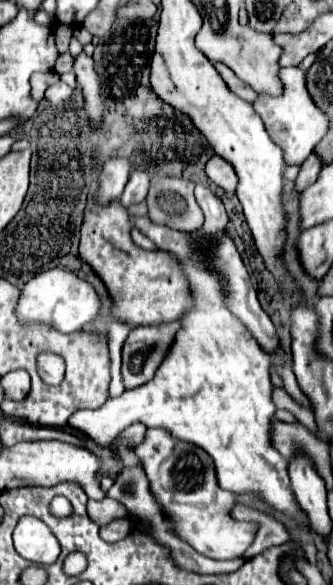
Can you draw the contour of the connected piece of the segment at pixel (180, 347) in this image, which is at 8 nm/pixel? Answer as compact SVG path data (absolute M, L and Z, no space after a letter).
M181 260L181 266L189 282L193 284L197 304L181 320L181 334L177 334L177 342L173 344L169 358L165 358L165 362L161 364L161 370L157 370L155 378L147 384L133 390L125 390L117 398L109 398L97 410L79 410L77 414L73 414L73 420L69 420L69 424L85 432L91 440L95 440L101 446L107 446L113 436L117 436L133 422L141 422L149 428L163 428L171 436L203 448L213 458L217 480L223 490L229 490L237 496L253 494L261 502L291 518L299 528L309 526L309 520L297 504L295 494L291 490L287 458L271 442L273 420L277 412L277 406L273 404L271 396L271 358L261 350L261 346L257 346L257 340L245 330L245 326L241 326L241 322L237 322L237 318L233 318L233 314L225 310L225 304L221 302L221 284L217 282L217 278L213 278L213 274L205 274L205 270L199 270L191 260Z

